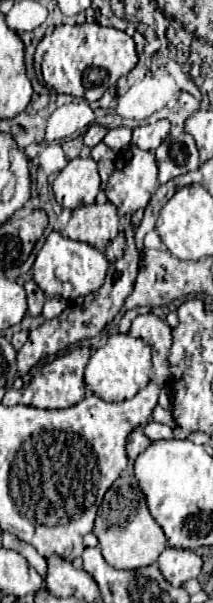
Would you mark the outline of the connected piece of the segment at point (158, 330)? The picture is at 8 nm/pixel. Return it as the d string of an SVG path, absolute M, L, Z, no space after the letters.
M145 312L133 320L129 334L135 338L143 338L151 346L153 370L155 370L153 380L159 386L165 386L171 378L167 356L169 356L171 344L173 344L173 330L169 328L169 324L165 320L161 320L157 314Z

